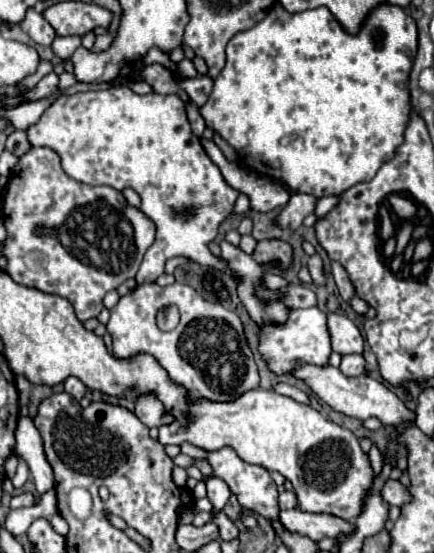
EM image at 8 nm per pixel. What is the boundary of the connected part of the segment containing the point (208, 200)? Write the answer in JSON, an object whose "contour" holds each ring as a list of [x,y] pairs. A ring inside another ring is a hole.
{"contour":[[[113,87],[105,91],[85,91],[59,97],[41,117],[41,121],[27,129],[27,137],[33,147],[51,147],[61,155],[63,171],[75,181],[87,185],[109,185],[117,191],[131,187],[141,197],[141,211],[155,223],[157,237],[147,249],[143,263],[135,275],[135,281],[155,283],[163,275],[163,267],[171,257],[187,257],[199,265],[217,267],[229,273],[223,259],[217,259],[209,251],[209,243],[218,234],[219,223],[233,211],[239,191],[227,185],[219,167],[207,157],[201,141],[191,133],[185,103],[177,95],[137,95],[129,87]]]}

